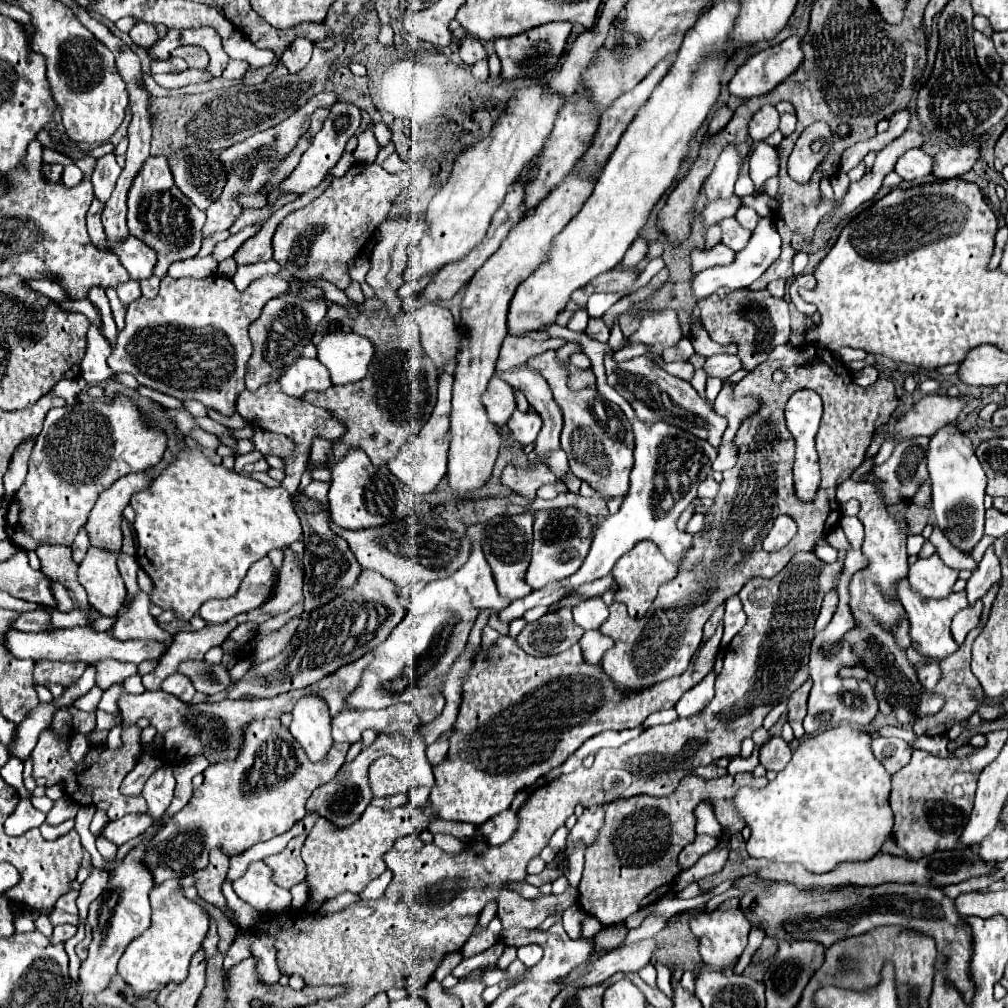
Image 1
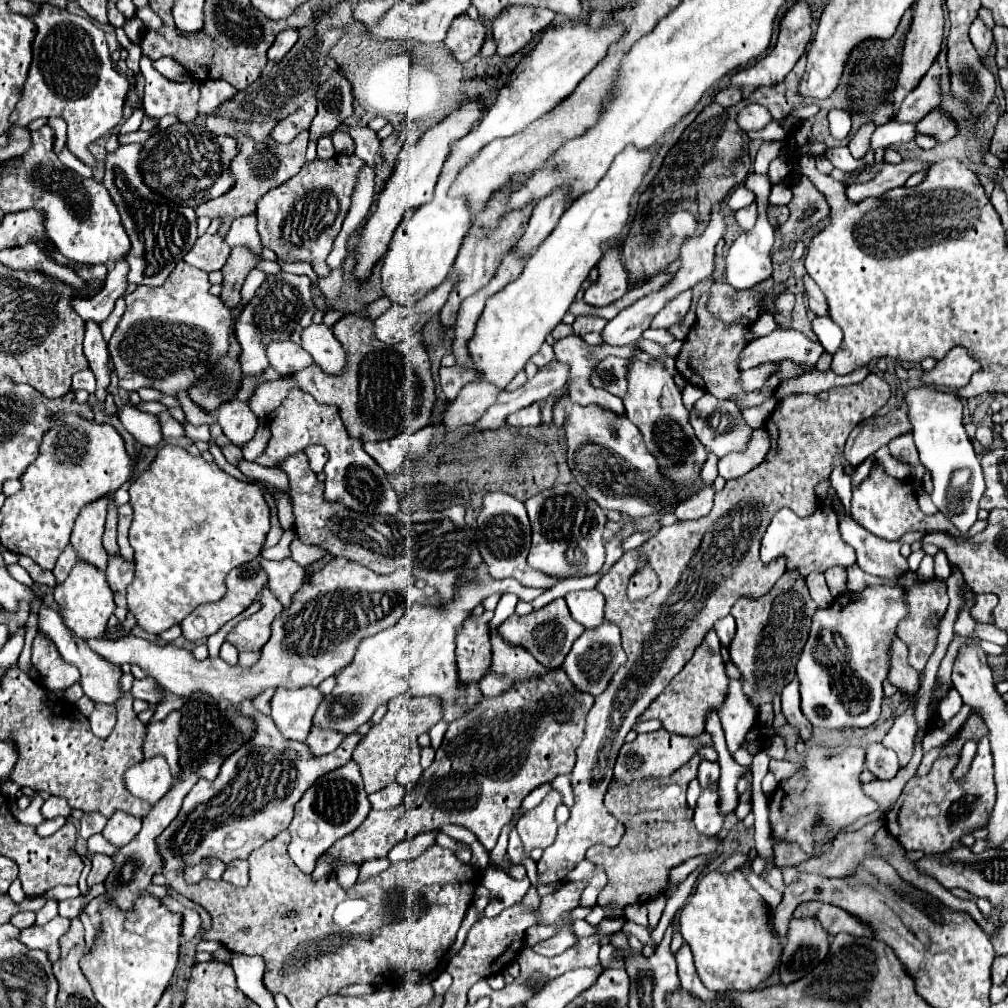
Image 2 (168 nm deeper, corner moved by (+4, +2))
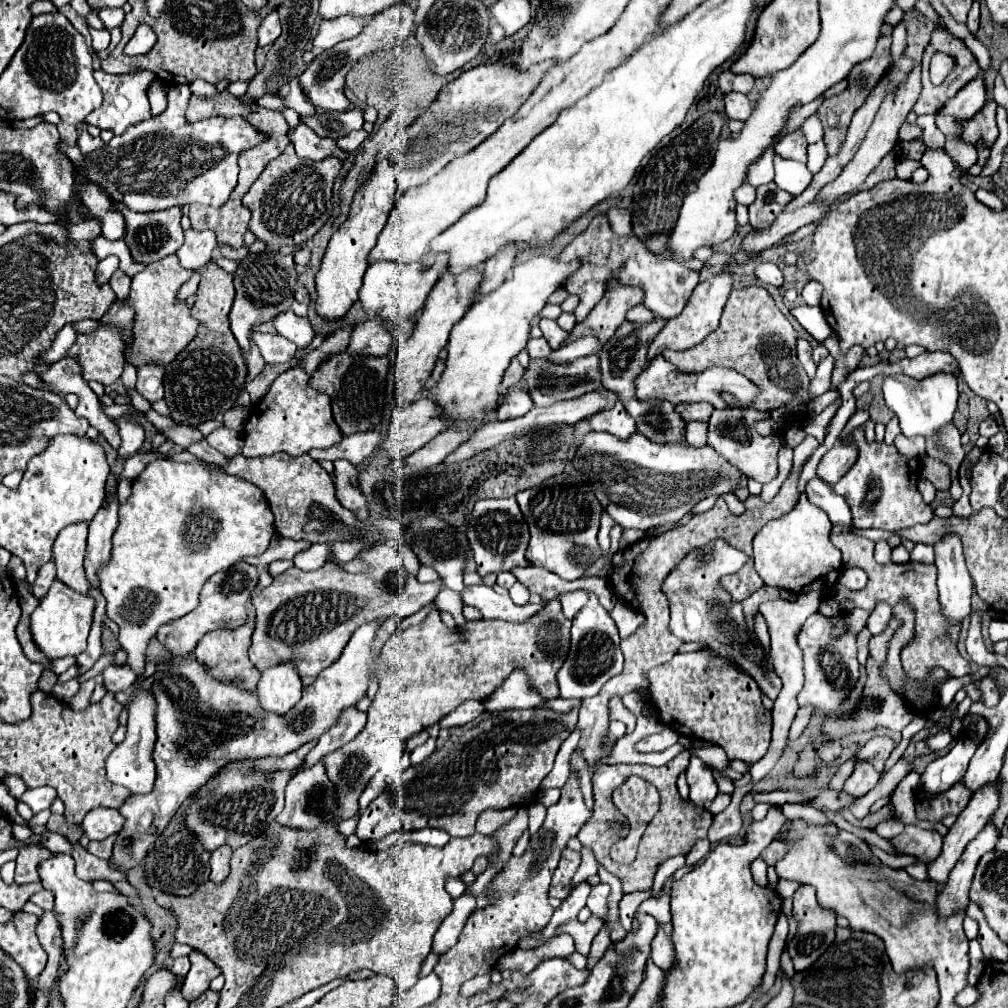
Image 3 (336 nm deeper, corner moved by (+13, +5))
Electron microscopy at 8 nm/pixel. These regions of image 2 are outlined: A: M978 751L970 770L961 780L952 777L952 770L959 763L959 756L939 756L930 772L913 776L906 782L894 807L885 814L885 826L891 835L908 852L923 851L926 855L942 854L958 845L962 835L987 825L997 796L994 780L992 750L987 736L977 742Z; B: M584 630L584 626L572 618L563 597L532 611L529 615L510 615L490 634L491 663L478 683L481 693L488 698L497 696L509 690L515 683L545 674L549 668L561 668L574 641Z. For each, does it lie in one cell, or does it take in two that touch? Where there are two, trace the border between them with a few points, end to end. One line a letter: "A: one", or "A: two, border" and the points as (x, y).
A: one
B: two, border (497, 628), (499, 634), (507, 642), (514, 646), (525, 648), (548, 668)

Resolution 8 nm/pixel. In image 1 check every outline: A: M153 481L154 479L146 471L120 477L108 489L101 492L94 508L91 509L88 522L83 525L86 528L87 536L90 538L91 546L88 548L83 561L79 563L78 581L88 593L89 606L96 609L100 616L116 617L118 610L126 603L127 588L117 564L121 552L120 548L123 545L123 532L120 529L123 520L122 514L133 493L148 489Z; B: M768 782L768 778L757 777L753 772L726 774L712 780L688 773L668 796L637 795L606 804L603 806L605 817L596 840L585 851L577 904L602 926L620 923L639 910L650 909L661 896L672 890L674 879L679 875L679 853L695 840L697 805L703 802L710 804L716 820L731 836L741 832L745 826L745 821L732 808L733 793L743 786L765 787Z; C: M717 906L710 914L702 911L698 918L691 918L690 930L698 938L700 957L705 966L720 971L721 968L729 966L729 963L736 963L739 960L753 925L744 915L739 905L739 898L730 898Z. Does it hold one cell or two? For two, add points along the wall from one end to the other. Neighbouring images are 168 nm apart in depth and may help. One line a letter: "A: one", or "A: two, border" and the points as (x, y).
A: two, border (91, 546), (94, 545), (119, 552)
B: one
C: one

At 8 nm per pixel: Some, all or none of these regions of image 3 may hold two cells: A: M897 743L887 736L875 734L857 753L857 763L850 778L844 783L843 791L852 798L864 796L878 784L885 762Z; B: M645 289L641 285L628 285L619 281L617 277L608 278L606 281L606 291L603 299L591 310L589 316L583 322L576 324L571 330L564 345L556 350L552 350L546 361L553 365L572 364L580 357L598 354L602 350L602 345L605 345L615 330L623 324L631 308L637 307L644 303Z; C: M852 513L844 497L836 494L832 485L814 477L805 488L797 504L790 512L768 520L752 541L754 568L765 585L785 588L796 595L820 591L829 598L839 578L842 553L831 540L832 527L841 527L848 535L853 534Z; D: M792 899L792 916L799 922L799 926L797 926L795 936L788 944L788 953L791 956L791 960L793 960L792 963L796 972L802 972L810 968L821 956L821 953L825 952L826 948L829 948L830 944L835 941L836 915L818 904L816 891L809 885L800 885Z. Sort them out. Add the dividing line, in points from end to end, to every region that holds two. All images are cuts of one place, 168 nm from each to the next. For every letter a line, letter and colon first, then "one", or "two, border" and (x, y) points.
A: two, border (858, 760), (868, 759), (880, 773)
B: two, border (564, 345), (569, 340), (588, 334), (596, 335), (601, 345)
C: two, border (804, 493), (826, 513), (832, 526)
D: one

